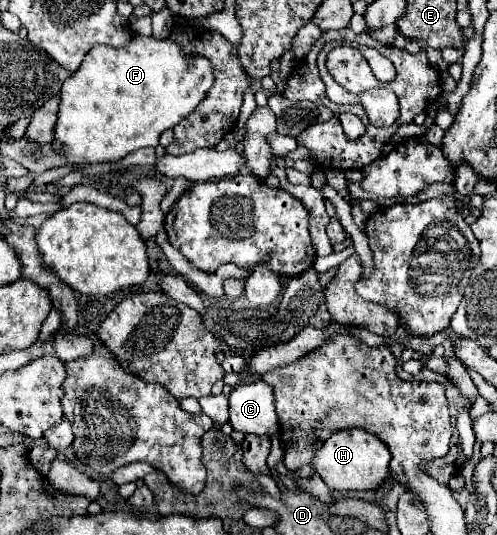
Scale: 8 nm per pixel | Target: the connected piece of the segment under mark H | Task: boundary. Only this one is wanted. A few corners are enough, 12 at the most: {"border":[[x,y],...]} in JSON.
{"border":[[365,429],[333,433],[315,471],[337,491],[377,489],[391,453]]}

